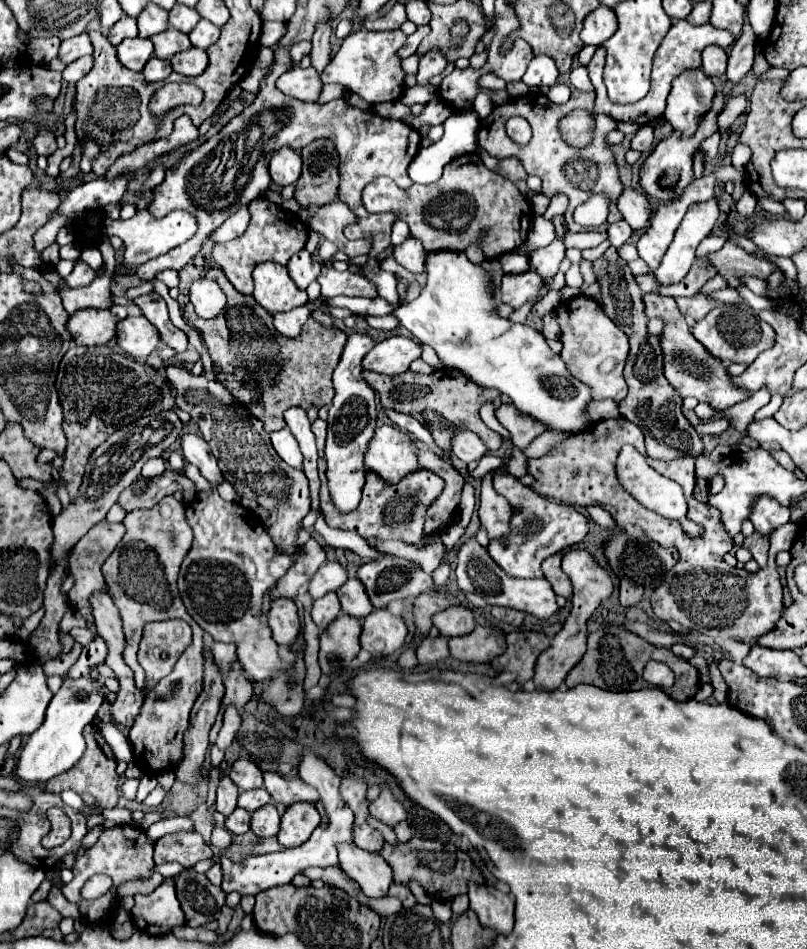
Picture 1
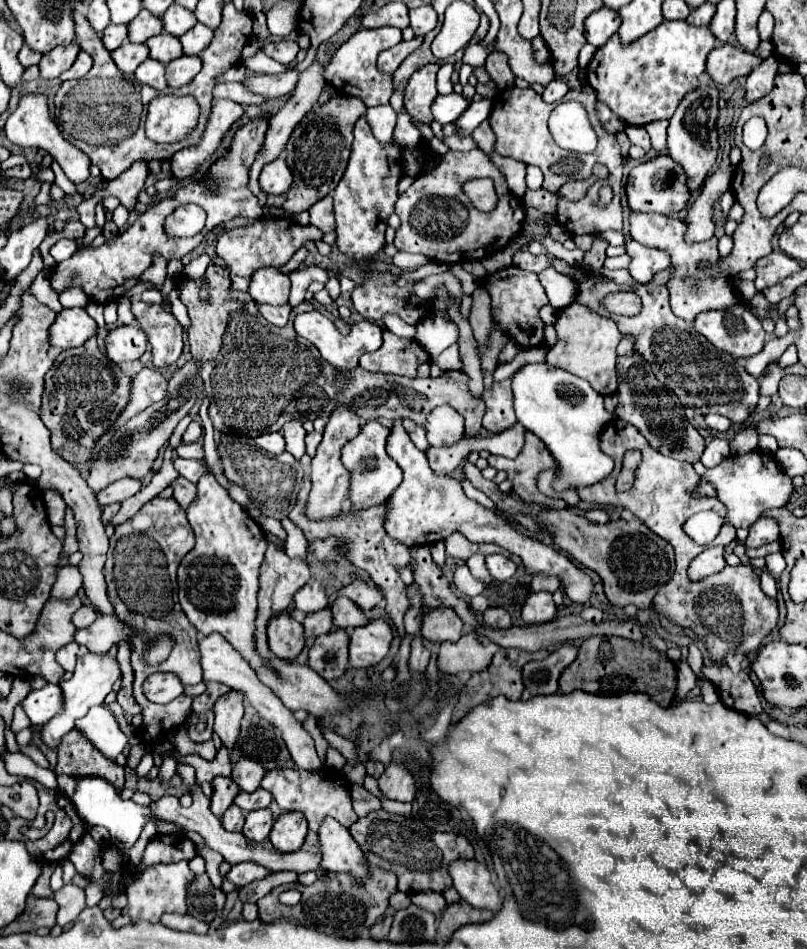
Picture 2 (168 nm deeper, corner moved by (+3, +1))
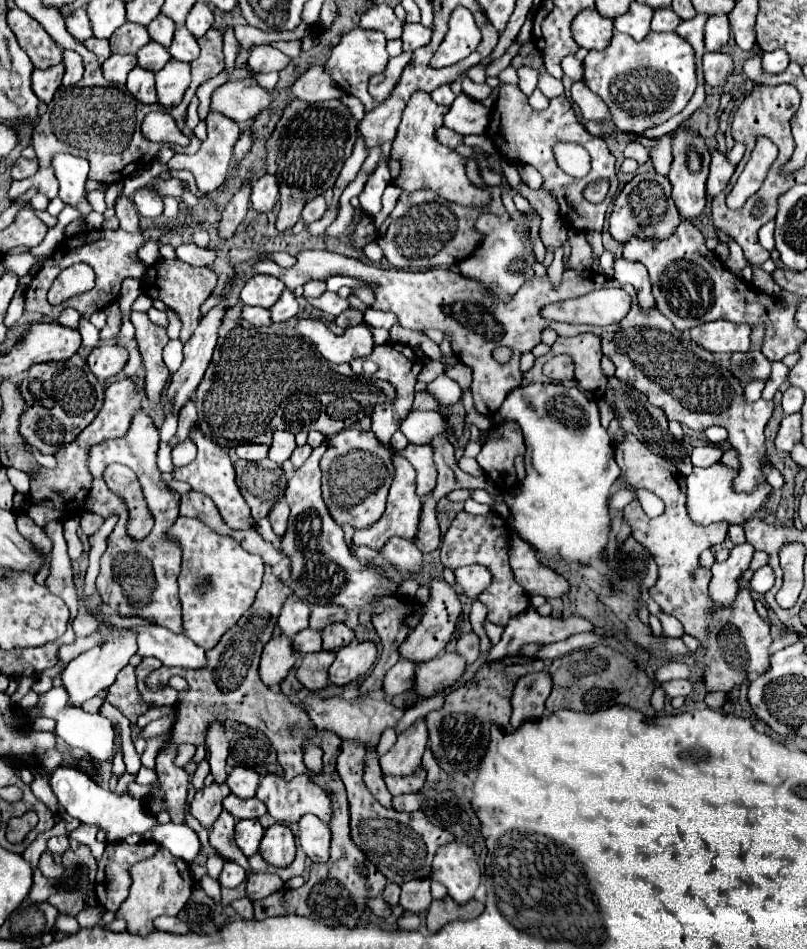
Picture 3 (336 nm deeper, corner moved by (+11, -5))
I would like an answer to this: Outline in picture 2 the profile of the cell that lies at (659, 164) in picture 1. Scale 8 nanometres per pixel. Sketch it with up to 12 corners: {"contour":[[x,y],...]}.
{"contour":[[669,155],[627,179],[631,211],[671,215],[689,201],[687,175]]}

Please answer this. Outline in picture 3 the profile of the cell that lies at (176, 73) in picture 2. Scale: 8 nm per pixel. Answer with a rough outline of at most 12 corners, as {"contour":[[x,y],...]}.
{"contour":[[171,59],[157,75],[157,103],[171,109],[189,87],[189,65]]}

